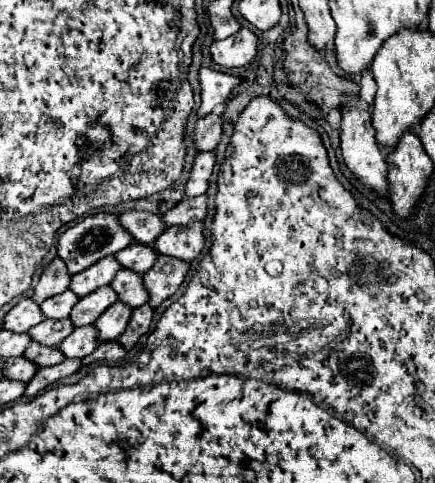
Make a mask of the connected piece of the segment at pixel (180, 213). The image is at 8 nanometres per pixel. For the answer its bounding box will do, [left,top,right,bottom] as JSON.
[161,196,207,226]

